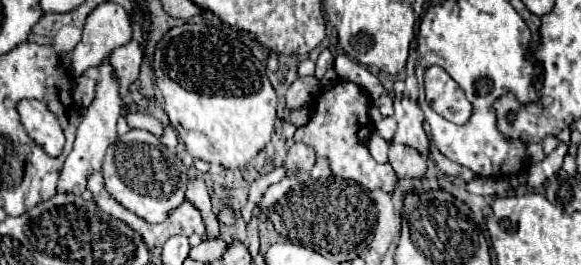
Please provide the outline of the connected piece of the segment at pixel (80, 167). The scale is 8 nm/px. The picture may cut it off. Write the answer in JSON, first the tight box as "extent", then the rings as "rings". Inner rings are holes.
{"extent":[58,61,122,195],"rings":[[[106,61],[100,69],[100,81],[96,87],[96,99],[94,103],[88,107],[88,113],[84,117],[84,121],[78,125],[78,133],[76,133],[76,141],[74,141],[74,149],[72,153],[66,157],[64,167],[60,171],[60,179],[58,179],[58,193],[72,193],[72,195],[82,195],[82,191],[86,189],[86,181],[92,173],[100,171],[102,161],[104,161],[104,153],[108,149],[108,145],[112,145],[116,141],[116,119],[122,115],[122,99],[118,95],[118,83],[112,77],[112,67]]]}

